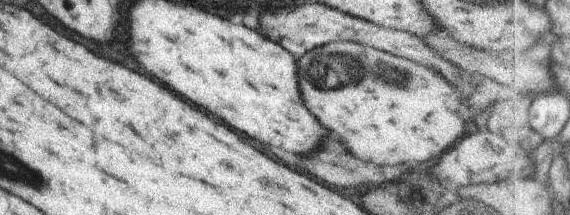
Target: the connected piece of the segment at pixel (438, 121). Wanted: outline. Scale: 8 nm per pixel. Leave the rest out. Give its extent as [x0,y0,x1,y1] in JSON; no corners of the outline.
[298,41,473,167]

